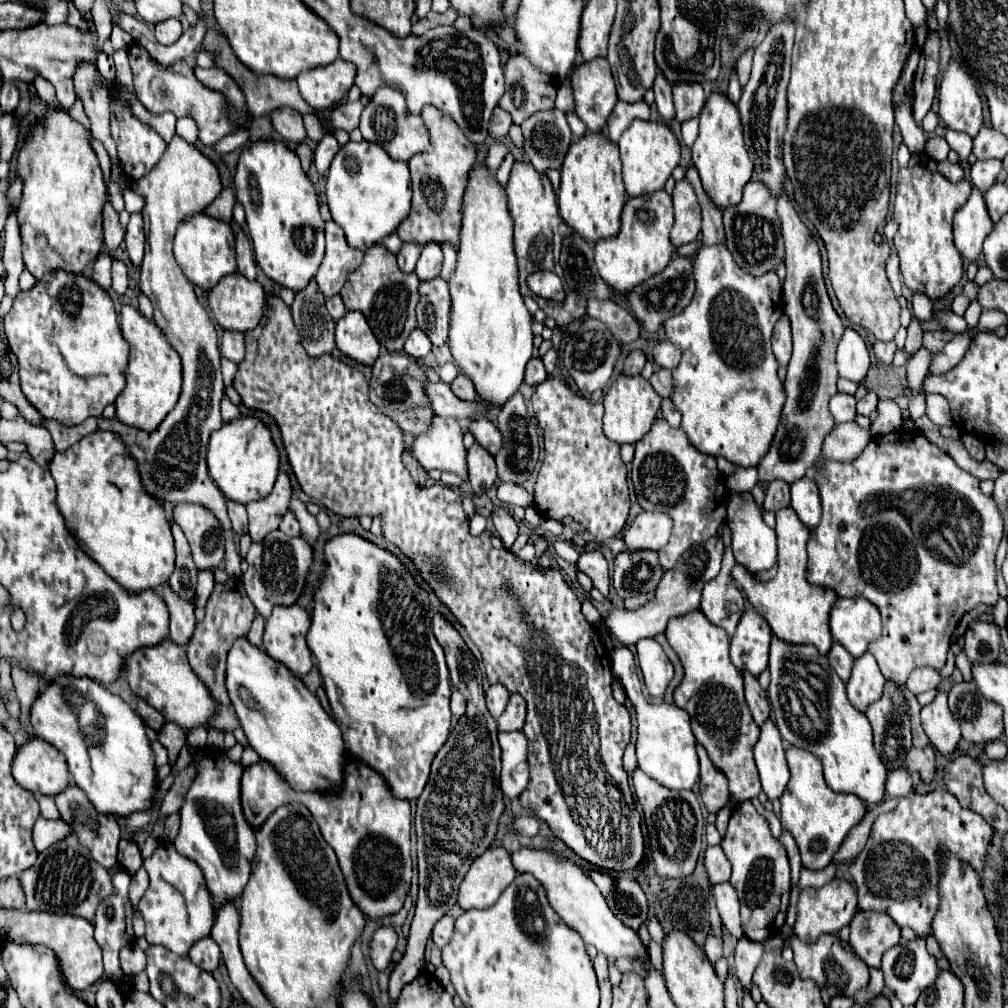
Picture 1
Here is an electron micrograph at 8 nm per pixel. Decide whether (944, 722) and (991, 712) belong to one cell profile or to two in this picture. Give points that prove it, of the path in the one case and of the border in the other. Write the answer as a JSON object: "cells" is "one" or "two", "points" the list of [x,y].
{"cells":"two","points":[[948,693],[950,712],[952,713],[954,720],[956,720],[956,722],[959,724],[961,730],[961,737]]}

